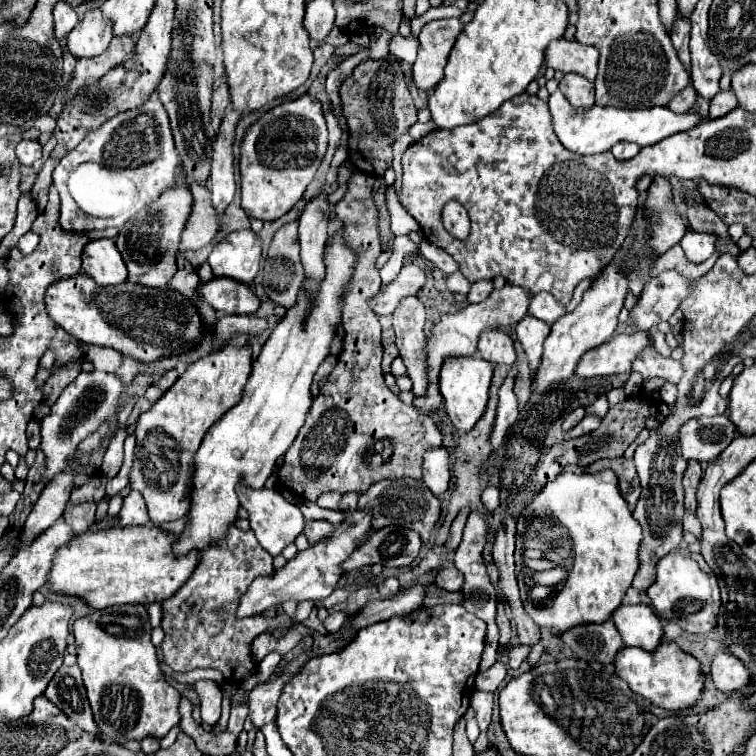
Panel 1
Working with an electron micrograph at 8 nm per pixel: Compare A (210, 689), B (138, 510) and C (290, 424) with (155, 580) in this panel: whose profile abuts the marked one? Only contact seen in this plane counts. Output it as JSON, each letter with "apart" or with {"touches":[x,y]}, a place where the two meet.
{"A":"apart","B":{"touches":[132,525]},"C":{"touches":[183,554]}}

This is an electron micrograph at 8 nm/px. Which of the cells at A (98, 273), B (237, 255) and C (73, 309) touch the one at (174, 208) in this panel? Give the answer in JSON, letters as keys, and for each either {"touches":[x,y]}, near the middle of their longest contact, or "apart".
{"A":{"touches":[122,259]},"B":"apart","C":{"touches":[145,286]}}

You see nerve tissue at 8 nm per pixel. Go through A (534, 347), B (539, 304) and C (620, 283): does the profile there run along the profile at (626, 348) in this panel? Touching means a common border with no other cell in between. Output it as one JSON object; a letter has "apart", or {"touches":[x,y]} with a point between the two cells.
{"A":"apart","B":"apart","C":{"touches":[593,348]}}

